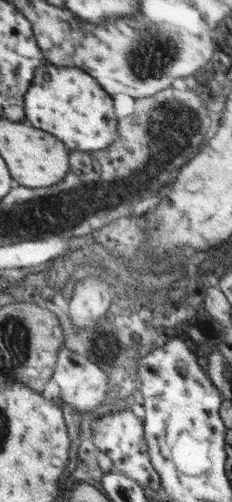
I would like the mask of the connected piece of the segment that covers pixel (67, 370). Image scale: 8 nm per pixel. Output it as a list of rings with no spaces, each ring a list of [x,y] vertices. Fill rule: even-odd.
[[[60,347],[53,380],[59,385],[62,401],[80,411],[96,409],[108,395],[108,373],[88,357]]]

